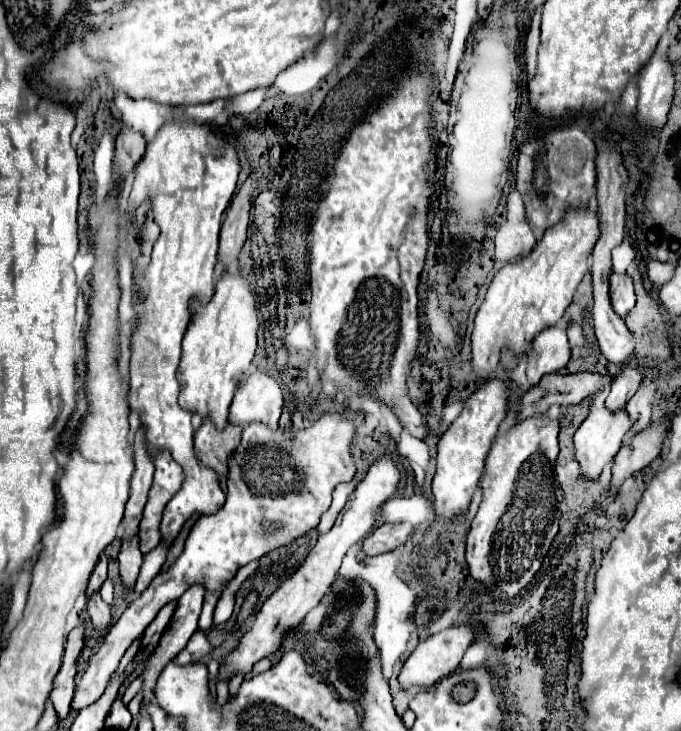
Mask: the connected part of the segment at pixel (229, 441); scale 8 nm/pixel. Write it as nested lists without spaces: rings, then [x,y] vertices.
[[[209,418],[203,420],[201,428],[195,432],[195,450],[199,454],[199,462],[217,470],[219,478],[227,476],[227,456],[235,450],[241,438],[241,424],[231,424],[219,430]]]

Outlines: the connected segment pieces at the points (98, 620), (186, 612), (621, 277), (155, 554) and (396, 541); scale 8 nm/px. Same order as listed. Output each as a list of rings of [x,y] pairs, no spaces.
[[[93,592],[89,598],[87,598],[87,614],[91,616],[93,620],[93,626],[105,634],[107,628],[111,626],[111,612],[109,612],[109,606],[103,602],[101,594],[99,592]]]
[[[193,584],[179,600],[177,600],[177,608],[175,608],[175,614],[171,618],[171,622],[167,624],[161,640],[159,640],[159,646],[155,648],[155,652],[149,656],[143,672],[141,672],[141,680],[143,680],[143,688],[141,688],[141,696],[143,696],[143,704],[153,704],[155,696],[153,696],[153,690],[155,690],[155,684],[157,684],[157,678],[161,674],[161,670],[185,648],[185,644],[189,642],[189,638],[195,634],[197,630],[197,620],[199,620],[199,614],[201,614],[201,604],[203,604],[203,596],[205,596],[205,586],[203,584]]]
[[[611,274],[611,304],[619,316],[625,316],[635,306],[635,288],[633,280],[627,274]]]
[[[161,542],[155,550],[151,550],[145,556],[143,566],[141,566],[141,572],[139,572],[139,578],[137,578],[137,584],[135,584],[135,592],[143,592],[151,584],[151,580],[159,574],[161,566],[167,560],[167,550],[169,550],[169,546],[165,542]]]
[[[407,522],[383,524],[363,540],[363,550],[369,556],[391,552],[391,550],[399,548],[401,544],[405,544],[411,538],[413,530],[415,530],[413,524],[407,524]]]

